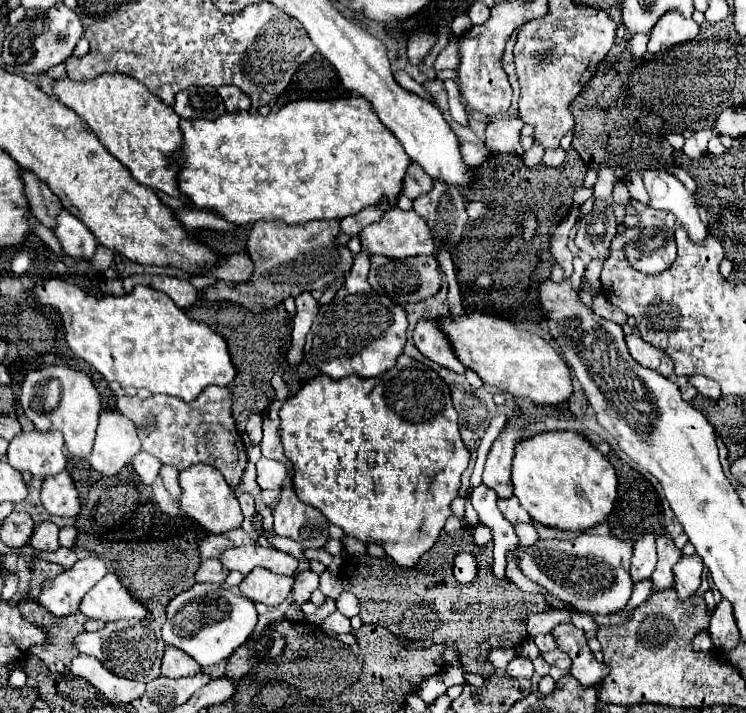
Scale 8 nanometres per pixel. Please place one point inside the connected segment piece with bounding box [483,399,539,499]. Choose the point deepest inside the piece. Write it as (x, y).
(497, 475)

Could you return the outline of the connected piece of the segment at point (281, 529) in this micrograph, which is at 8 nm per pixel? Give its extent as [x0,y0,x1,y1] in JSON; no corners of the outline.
[273,489,329,549]

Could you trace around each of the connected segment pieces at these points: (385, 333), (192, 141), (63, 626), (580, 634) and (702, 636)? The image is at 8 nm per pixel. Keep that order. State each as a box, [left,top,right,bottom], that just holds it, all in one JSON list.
[[305,251,407,379],[175,97,413,225],[19,601,87,673],[551,623,607,687],[693,631,715,653]]

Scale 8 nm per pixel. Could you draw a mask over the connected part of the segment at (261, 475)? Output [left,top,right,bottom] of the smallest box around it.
[257,459,287,491]

